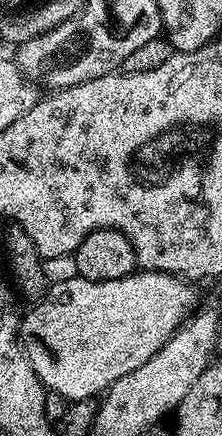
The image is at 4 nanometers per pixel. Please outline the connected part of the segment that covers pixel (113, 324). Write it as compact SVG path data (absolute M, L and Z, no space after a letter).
M135 270L130 276L115 278L111 282L91 282L76 275L69 280L50 283L49 287L45 289L45 297L36 301L30 307L33 309L29 313L24 313L21 316L19 343L29 360L29 364L41 380L41 385L46 390L61 395L67 402L100 397L112 384L119 382L119 378L123 378L127 374L139 370L139 366L143 366L143 362L147 362L152 358L177 333L177 329L181 327L181 323L193 315L199 304L199 301L197 301L197 292L193 288L196 287L192 283L182 280L179 276L172 276L166 272L147 272L144 270Z

